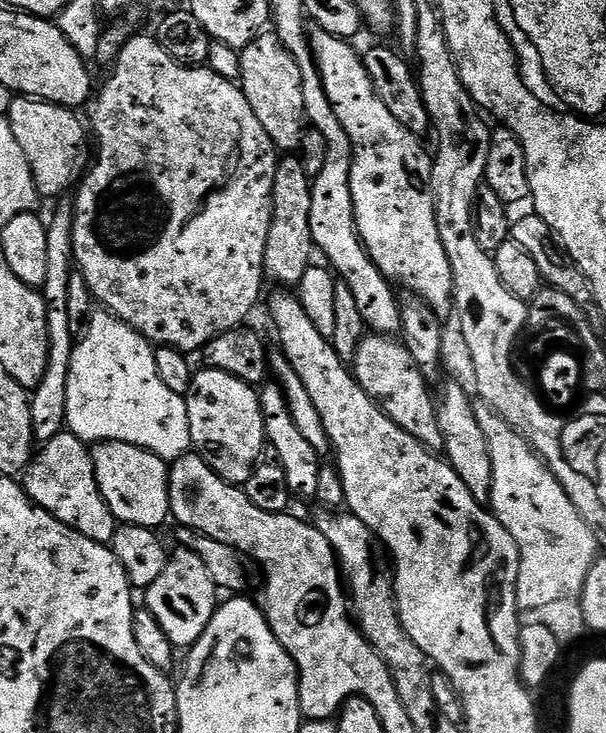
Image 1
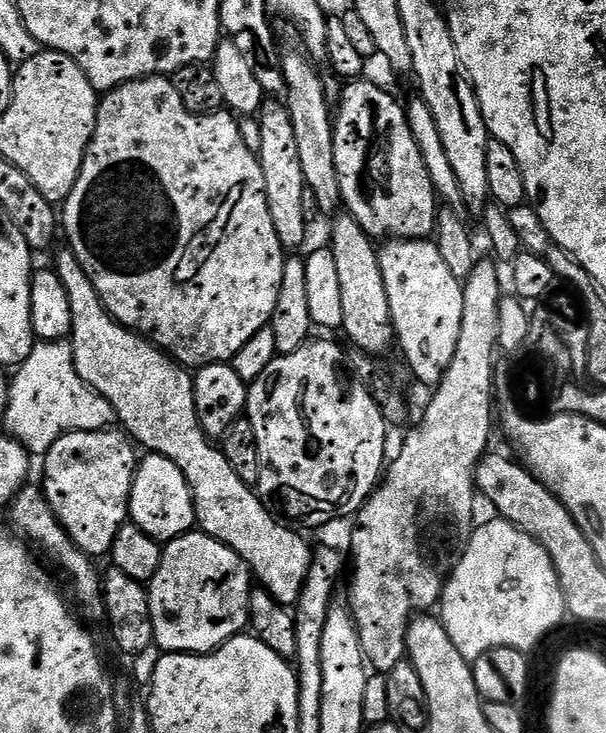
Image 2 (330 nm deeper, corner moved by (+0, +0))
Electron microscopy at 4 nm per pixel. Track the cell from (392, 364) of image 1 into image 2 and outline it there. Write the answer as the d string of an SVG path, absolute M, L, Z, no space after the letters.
M340 215L335 217L337 220L332 224L330 247L342 289L342 332L353 340L352 344L357 349L369 354L381 354L388 347L393 347L394 333L390 302L386 302L386 286L382 282L380 253L373 237L368 236L362 226L358 226L353 216Z

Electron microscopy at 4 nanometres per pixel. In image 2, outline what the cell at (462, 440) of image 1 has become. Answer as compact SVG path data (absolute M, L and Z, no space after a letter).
M389 239L379 245L382 282L386 286L386 302L390 302L395 343L404 351L408 368L427 386L439 384L442 374L454 358L458 334L462 330L464 285L442 258L431 239Z

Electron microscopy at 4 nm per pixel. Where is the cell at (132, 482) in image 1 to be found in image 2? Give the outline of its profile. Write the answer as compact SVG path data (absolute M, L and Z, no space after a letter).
M155 454L145 457L137 463L132 483L132 497L128 503L131 523L158 541L177 540L197 527L196 501L192 499L192 491L182 470L178 470L170 458Z

